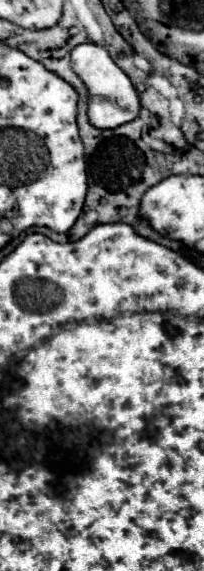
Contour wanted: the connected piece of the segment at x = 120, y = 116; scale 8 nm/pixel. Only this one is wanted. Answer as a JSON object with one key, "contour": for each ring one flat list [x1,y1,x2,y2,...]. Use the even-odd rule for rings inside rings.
{"contour":[[83,43,77,45,71,51,71,69,79,75,79,79,87,87,87,117,89,123,97,129,115,129,123,123,133,121,139,115,141,103,139,95,129,81,129,77,115,65,115,61,109,57,107,49,95,43]]}

